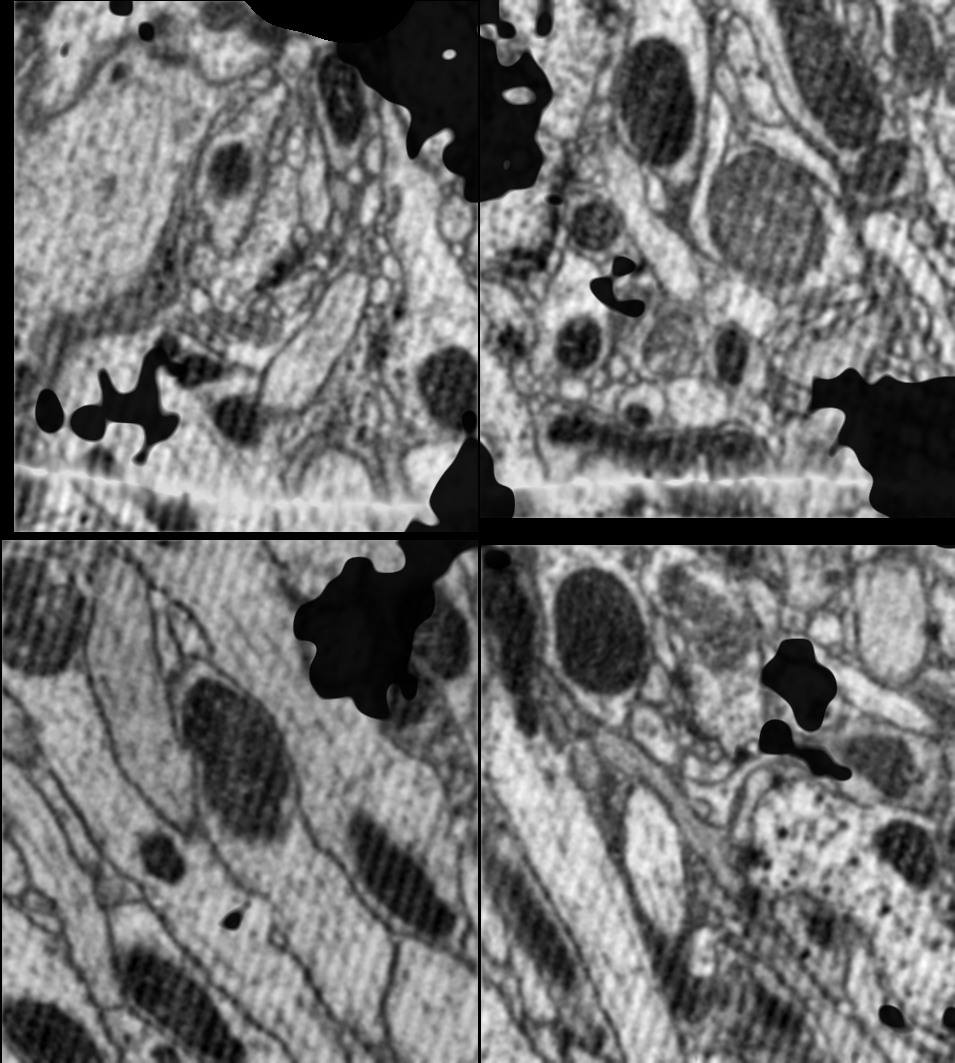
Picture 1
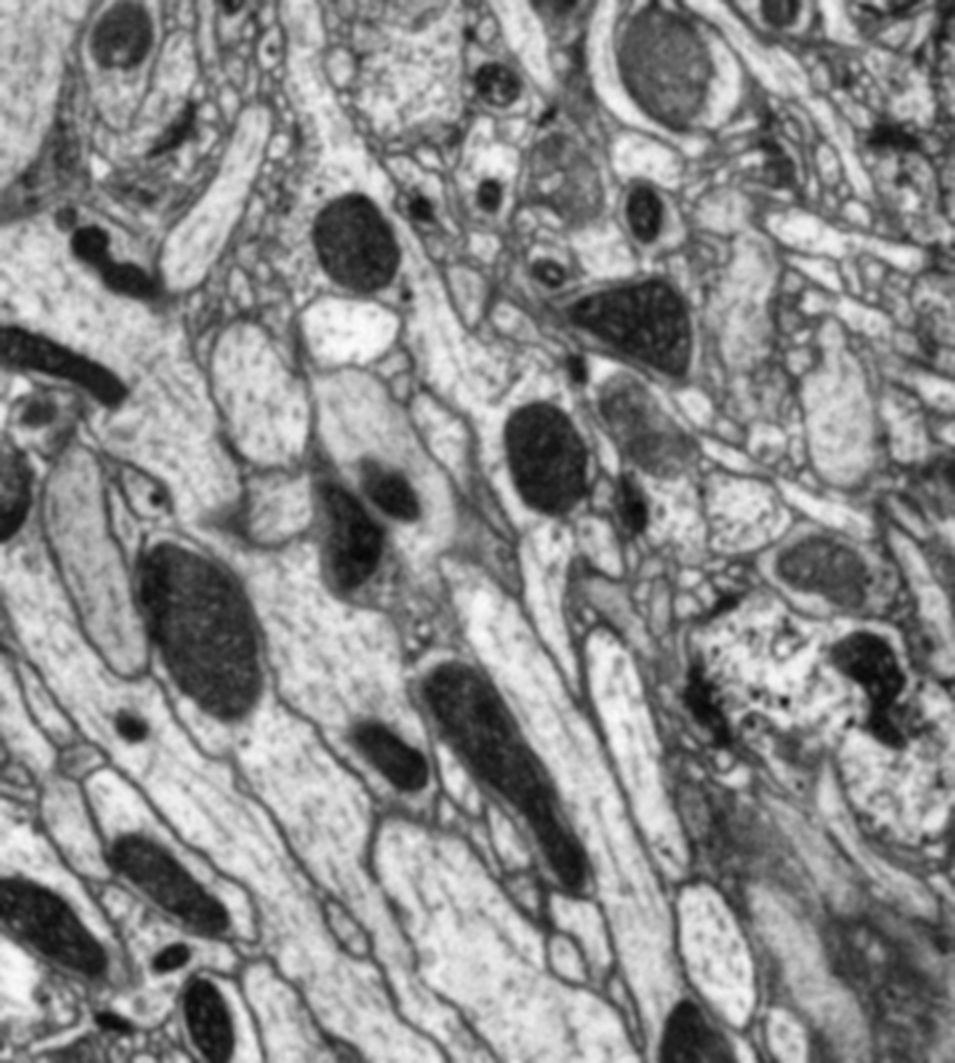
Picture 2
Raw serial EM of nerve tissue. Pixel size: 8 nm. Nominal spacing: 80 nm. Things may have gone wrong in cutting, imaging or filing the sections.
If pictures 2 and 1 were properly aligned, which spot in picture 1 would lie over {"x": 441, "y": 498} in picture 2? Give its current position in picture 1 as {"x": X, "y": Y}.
{"x": 489, "y": 661}

